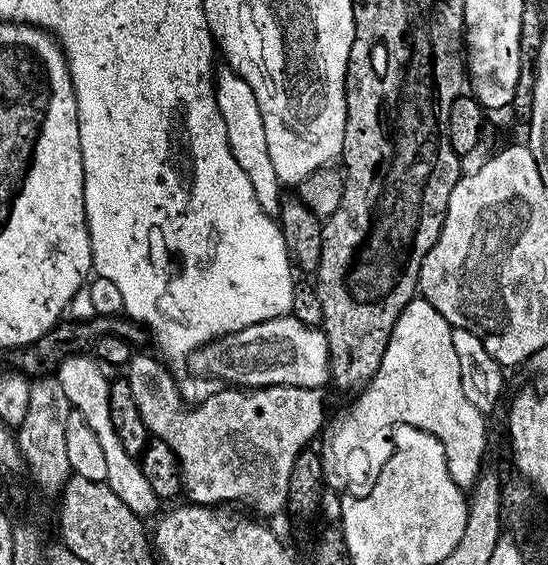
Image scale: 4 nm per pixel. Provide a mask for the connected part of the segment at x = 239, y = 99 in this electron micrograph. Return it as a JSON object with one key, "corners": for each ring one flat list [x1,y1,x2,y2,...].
{"corners":[[220,67,215,73,215,101,225,122,229,148,233,150,233,158,237,158,237,166,245,170,245,178,249,178,261,210,265,214,278,217,285,188,279,183,277,170,273,170,273,158,269,158,269,142,265,140,265,118,261,118,261,106,257,106,257,94,253,94,253,86,249,86,249,82,245,82,245,78,241,78,234,68]]}

